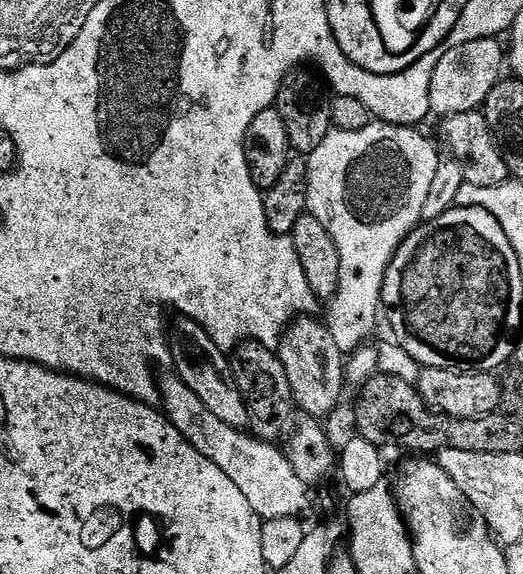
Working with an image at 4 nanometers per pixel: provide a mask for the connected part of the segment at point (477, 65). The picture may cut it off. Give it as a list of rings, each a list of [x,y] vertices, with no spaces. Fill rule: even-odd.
[[[499,38],[469,41],[466,45],[448,47],[440,55],[434,69],[434,78],[428,82],[430,105],[433,112],[440,117],[480,111],[490,89],[498,85],[506,71],[506,47]]]

